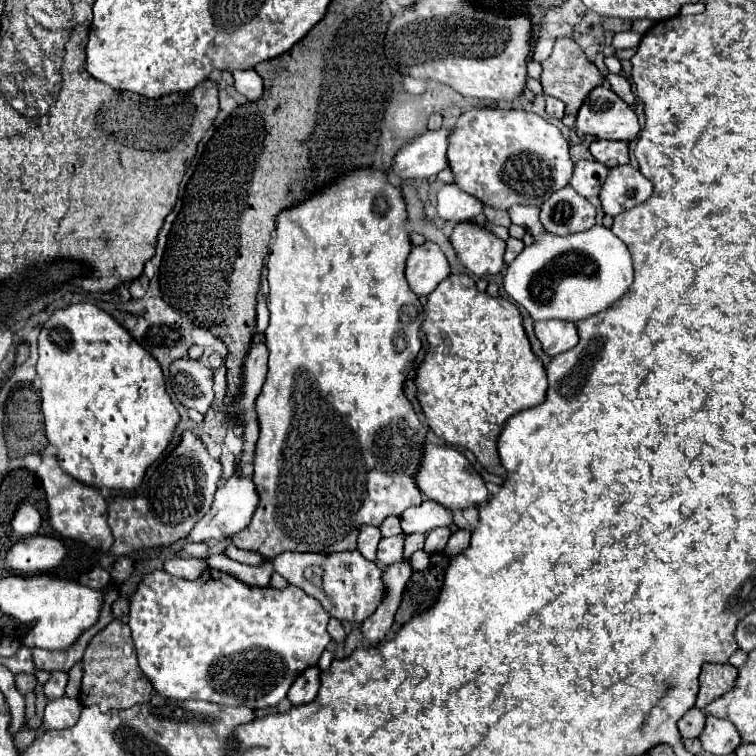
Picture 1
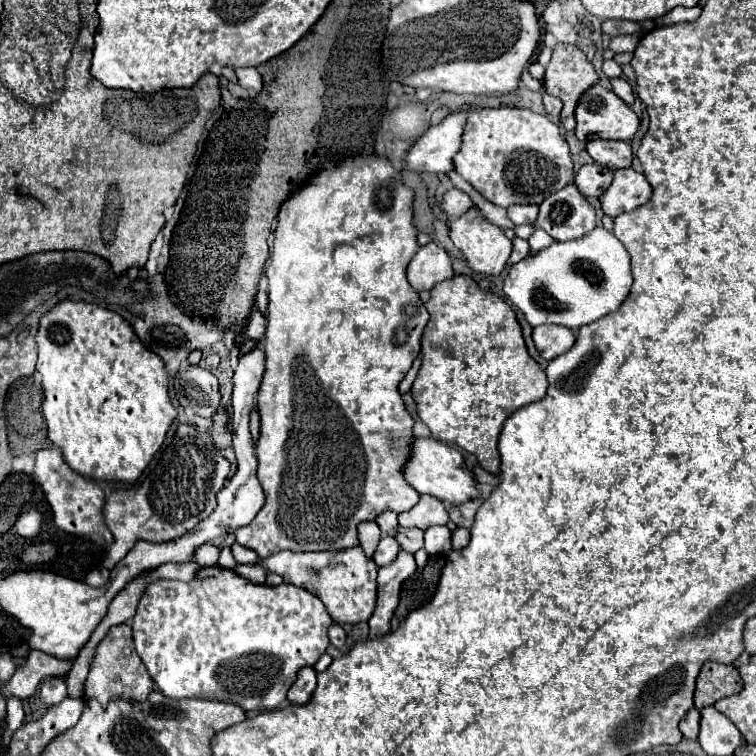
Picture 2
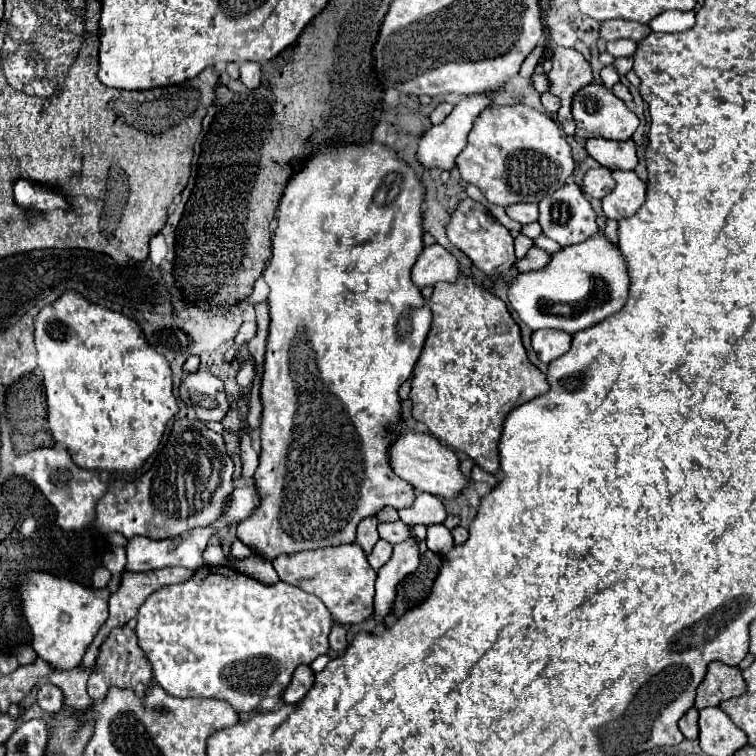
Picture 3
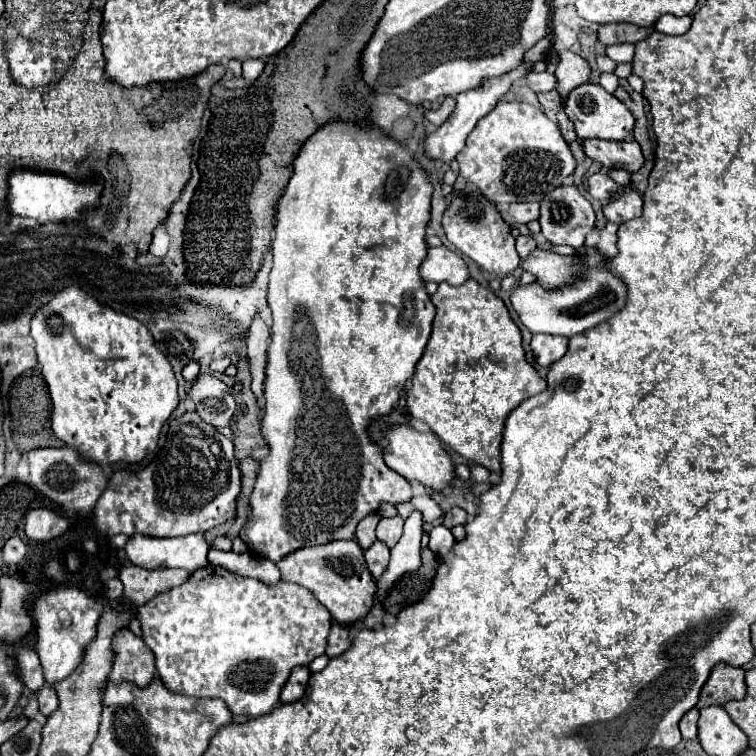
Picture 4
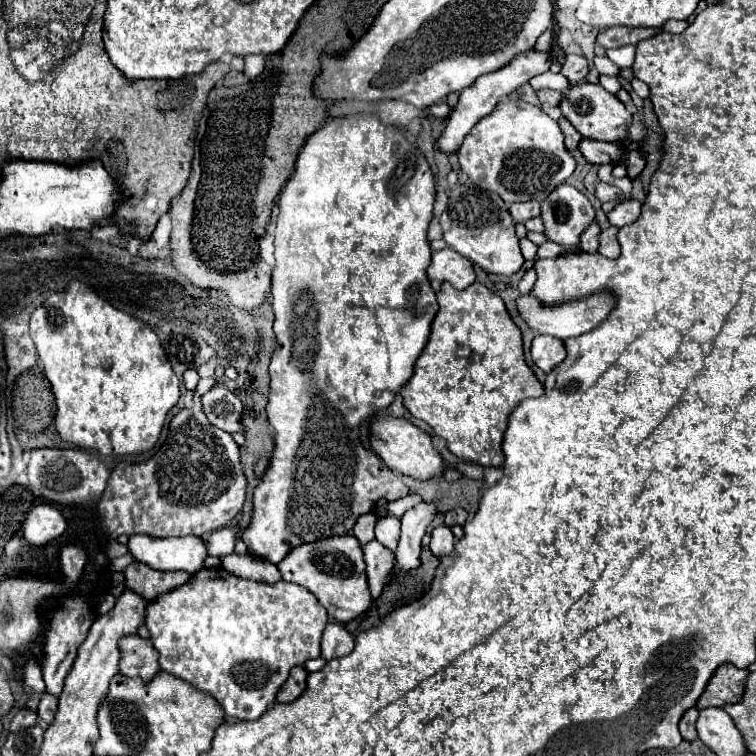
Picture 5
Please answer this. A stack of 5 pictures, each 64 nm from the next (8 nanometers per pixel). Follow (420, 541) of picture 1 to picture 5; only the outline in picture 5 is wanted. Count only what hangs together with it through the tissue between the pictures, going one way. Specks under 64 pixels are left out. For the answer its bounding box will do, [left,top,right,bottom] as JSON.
[376,518,400,552]

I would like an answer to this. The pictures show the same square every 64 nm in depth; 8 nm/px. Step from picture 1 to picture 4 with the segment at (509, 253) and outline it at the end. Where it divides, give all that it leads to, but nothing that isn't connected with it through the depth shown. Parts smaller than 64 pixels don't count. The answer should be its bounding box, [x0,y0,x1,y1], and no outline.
[516,236,536,258]

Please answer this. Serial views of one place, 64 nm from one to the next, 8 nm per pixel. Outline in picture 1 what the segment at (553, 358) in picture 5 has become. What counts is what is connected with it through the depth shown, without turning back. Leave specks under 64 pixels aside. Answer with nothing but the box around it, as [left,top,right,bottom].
[534,320,578,358]

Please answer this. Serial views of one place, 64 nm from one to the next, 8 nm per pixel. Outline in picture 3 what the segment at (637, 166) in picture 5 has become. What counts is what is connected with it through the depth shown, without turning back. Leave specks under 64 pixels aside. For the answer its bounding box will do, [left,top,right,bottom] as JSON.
[586,138,638,170]

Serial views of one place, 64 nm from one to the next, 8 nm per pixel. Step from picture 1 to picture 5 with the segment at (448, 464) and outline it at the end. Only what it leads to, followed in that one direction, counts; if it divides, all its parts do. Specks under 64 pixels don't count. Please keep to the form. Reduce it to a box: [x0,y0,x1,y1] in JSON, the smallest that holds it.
[370,414,446,478]

